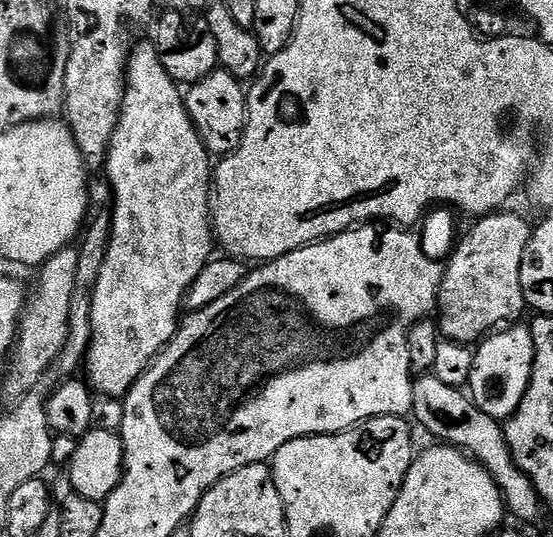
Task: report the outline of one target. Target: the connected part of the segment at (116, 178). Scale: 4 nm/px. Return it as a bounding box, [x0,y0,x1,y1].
[85,41,213,400]

